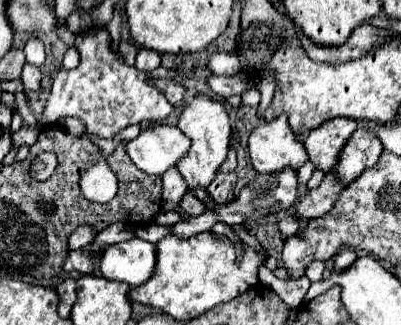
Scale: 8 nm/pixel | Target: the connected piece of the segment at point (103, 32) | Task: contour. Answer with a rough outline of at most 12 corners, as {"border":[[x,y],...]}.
{"border":[[106,28],[76,36],[78,68],[54,78],[40,126],[72,116],[112,138],[162,124],[166,96],[110,50]]}

